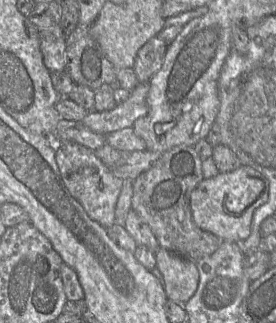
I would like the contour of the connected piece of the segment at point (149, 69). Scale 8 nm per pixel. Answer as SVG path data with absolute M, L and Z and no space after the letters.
M155 36L138 51L133 66L138 83L150 82L161 69L166 49L167 44L159 36Z

